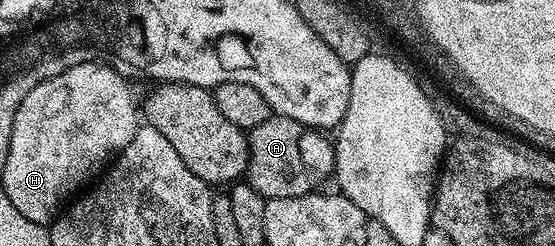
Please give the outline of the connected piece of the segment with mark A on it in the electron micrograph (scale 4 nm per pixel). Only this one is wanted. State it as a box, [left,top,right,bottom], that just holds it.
[248,114,311,199]

